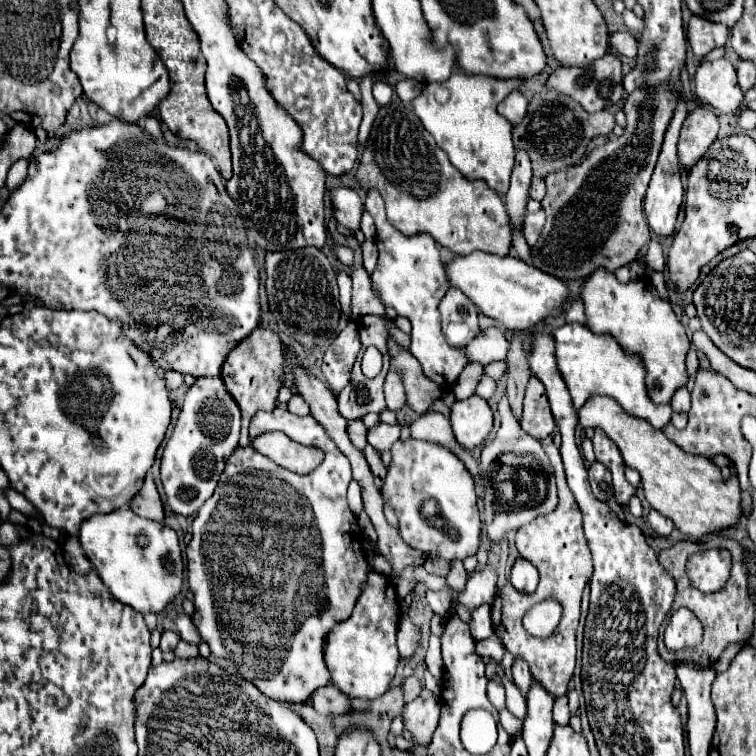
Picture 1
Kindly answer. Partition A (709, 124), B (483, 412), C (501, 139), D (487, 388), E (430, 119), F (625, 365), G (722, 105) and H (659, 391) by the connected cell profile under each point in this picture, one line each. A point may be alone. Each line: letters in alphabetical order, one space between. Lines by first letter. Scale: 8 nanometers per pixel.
A
B
C E
D
F
G
H

